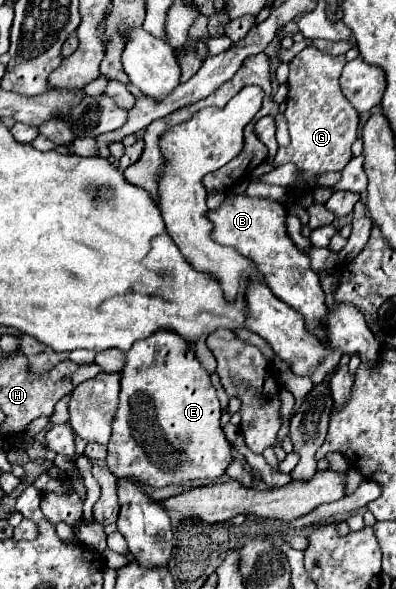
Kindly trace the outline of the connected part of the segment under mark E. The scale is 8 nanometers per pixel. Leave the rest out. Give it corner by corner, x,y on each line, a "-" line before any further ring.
156,331
126,353
118,411
106,463
118,479
166,487
186,481
216,483
230,463
232,447
220,425
220,401
194,349
172,331

